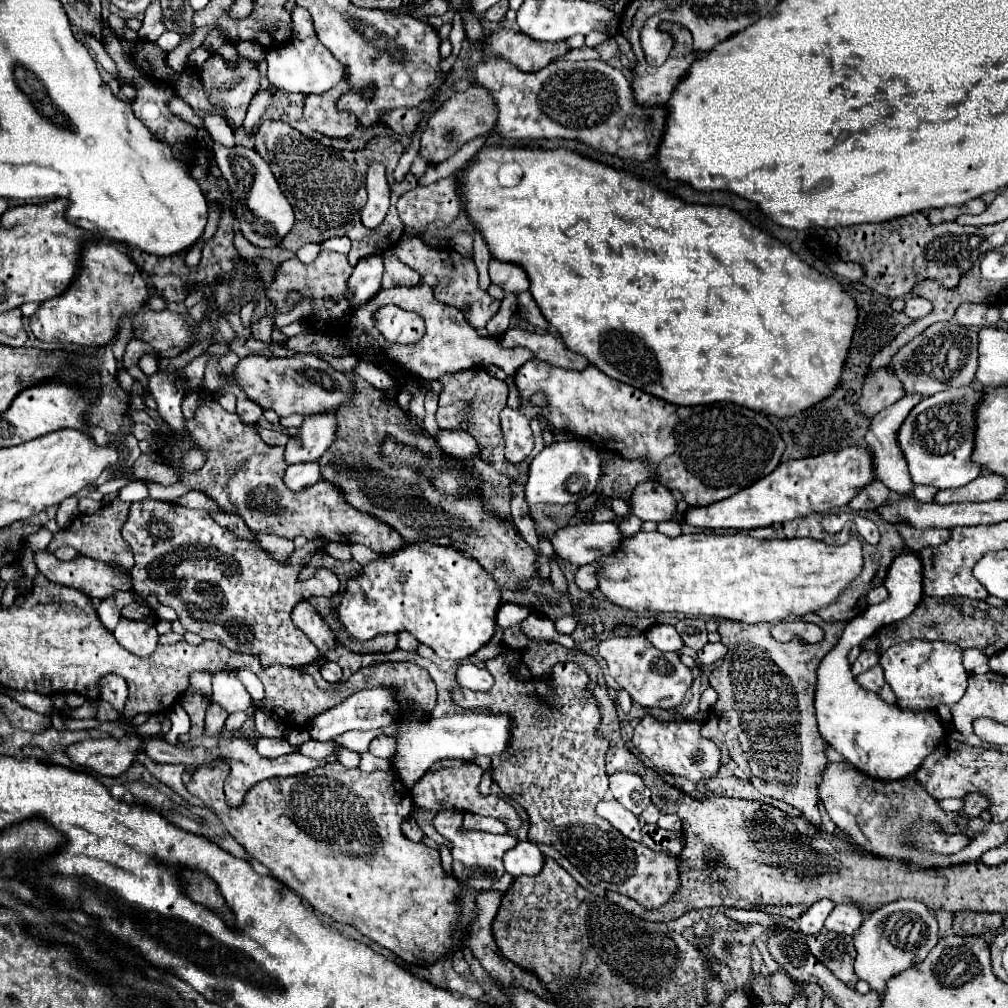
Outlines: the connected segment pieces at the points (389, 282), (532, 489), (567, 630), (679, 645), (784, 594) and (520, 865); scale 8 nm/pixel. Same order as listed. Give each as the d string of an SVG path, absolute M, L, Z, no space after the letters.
M387 249L383 253L383 261L385 261L385 273L383 273L383 289L387 287L397 287L397 285L407 285L413 287L419 283L419 273L409 269L409 265L405 265L403 261L397 261L395 253L391 249Z
M579 439L555 441L547 445L529 465L529 479L525 485L527 505L537 503L577 503L597 489L601 477L601 459L595 449Z
M561 617L561 619L555 619L556 629L561 635L571 635L577 627L577 619L575 617Z
M663 623L663 625L653 625L651 629L647 629L645 637L661 651L681 651L683 649L683 641L679 637L679 633L675 631L673 625Z
M639 531L633 537L625 537L621 547L611 555L601 557L599 563L603 565L599 589L619 607L627 607L637 613L693 613L743 623L769 623L783 621L789 615L803 617L837 601L849 581L861 575L863 551L861 543L855 539L845 545L827 545L813 539L755 539L747 533L689 533L671 539L657 531Z
M519 841L513 849L509 849L503 857L505 871L513 877L519 875L537 875L543 867L543 855L531 841Z

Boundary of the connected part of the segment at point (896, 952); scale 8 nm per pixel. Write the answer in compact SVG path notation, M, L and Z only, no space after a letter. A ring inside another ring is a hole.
M899 899L873 911L863 921L859 933L853 939L857 949L857 959L855 959L857 977L867 981L873 991L883 993L889 977L895 977L897 973L903 973L905 969L911 969L913 965L925 961L929 951L937 945L939 941L937 919L923 903L913 899ZM923 933L927 933L927 941L919 945Z

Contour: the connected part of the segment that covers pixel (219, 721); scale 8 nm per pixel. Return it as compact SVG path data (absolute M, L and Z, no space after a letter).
M211 703L207 707L207 715L205 715L205 735L207 737L217 737L223 729L223 711L219 705Z

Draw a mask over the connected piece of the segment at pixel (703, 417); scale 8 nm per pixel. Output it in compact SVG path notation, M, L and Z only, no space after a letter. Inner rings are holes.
M531 359L517 373L515 383L523 399L523 407L513 411L505 407L501 411L501 429L505 437L505 457L511 463L521 463L533 449L533 433L529 421L537 417L537 413L545 415L557 429L567 429L577 437L591 439L597 449L617 451L625 459L649 457L649 461L659 471L659 483L667 489L679 489L689 507L711 505L723 501L741 489L753 485L755 481L769 475L779 463L785 451L785 443L777 433L777 427L761 413L733 405L733 403L711 403L697 407L677 407L667 401L661 401L653 395L647 395L631 385L619 383L617 379L607 377L595 365L587 365L583 371L565 371L561 367L553 367L545 361ZM535 391L543 391L549 399L549 409L539 409L529 403L529 397Z

